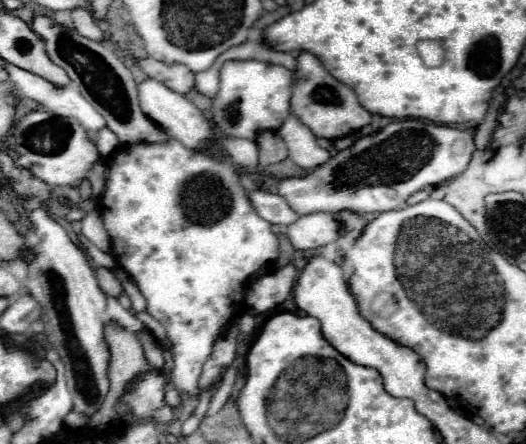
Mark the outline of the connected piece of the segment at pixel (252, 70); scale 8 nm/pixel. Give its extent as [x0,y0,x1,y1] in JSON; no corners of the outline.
[211,60,293,140]

